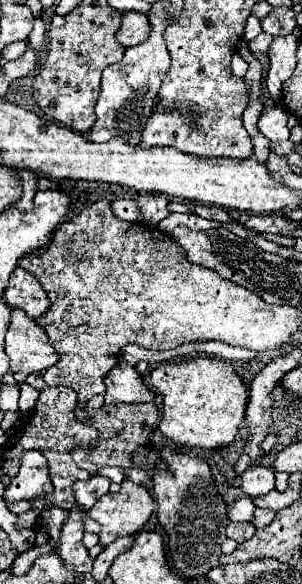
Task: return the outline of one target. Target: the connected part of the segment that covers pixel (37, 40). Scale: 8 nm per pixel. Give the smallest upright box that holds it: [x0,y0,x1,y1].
[28,16,46,56]

